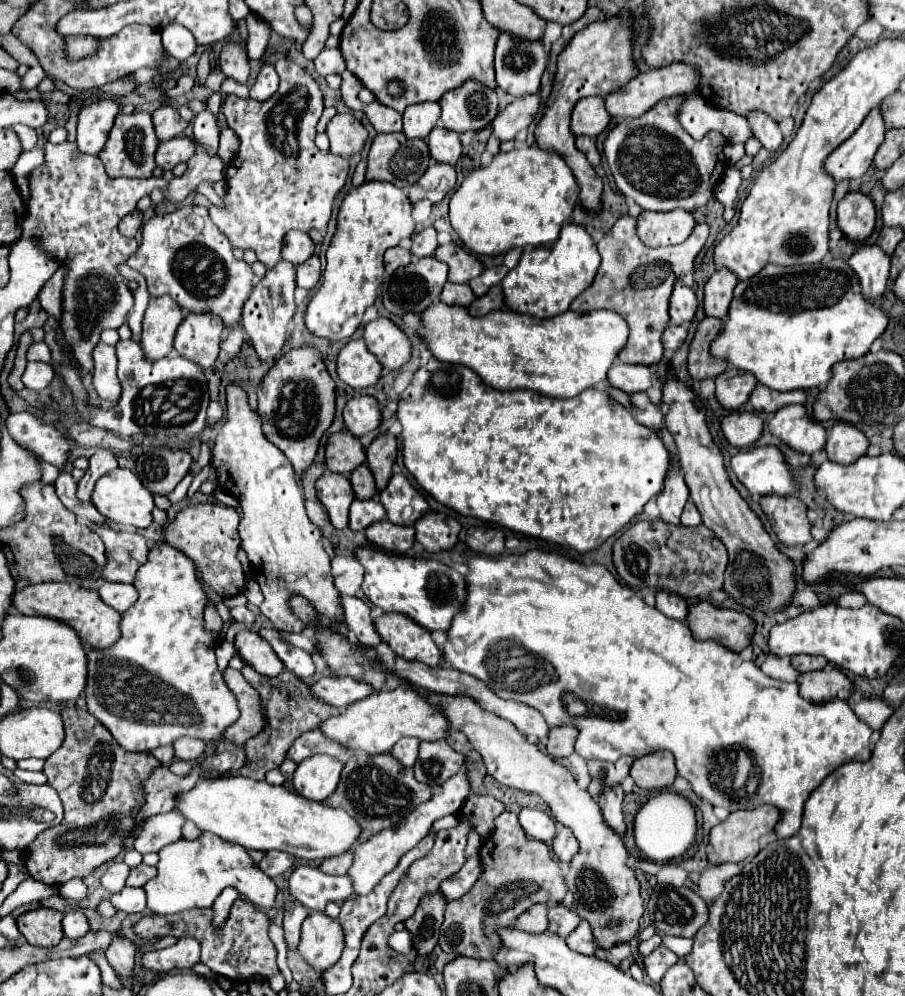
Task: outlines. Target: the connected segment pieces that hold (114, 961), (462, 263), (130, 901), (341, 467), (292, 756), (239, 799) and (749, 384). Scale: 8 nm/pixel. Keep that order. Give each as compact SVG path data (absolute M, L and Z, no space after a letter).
M119 936L113 940L113 944L105 950L105 958L107 962L111 964L111 968L115 970L115 974L119 978L127 978L127 980L133 980L135 978L135 946L129 938L125 936Z
M455 242L439 246L435 258L449 266L449 280L457 284L467 284L471 278L477 278L483 272L483 264Z
M123 888L111 894L111 904L119 912L143 912L145 910L145 892L141 888Z
M339 432L329 438L325 448L325 464L331 472L351 474L363 462L365 462L365 452L359 438L355 438L349 432Z
M311 730L311 732L305 732L303 736L299 736L293 742L293 746L289 748L287 758L299 764L301 760L311 758L315 754L329 754L341 762L345 762L349 758L349 752L341 744L327 740L319 730Z
M243 776L199 780L191 792L179 796L177 810L201 830L213 832L245 850L283 850L303 860L341 856L353 850L361 834L361 826L345 810L307 800L285 786L271 786L265 780L257 782Z
M729 368L715 378L715 384L717 384L717 390L715 390L717 402L725 410L737 410L741 404L747 402L749 394L757 386L757 380L753 374L747 374L737 368Z

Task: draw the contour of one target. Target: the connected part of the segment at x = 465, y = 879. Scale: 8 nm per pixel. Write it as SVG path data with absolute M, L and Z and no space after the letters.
M479 854L469 856L457 874L453 874L451 878L441 882L441 892L445 894L447 900L457 900L473 888L473 884L479 880L481 872L483 872L483 864L481 864Z

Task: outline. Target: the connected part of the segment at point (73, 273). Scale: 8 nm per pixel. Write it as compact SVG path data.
M61 142L61 144L45 144L45 162L31 172L31 198L27 202L27 218L23 222L23 236L35 236L37 244L43 252L51 254L63 268L65 268L65 282L63 282L63 296L61 296L61 330L65 334L67 344L73 350L75 360L85 366L89 372L93 370L91 364L91 350L99 342L99 334L105 328L119 328L127 314L133 308L133 292L127 286L127 280L119 274L119 264L125 264L131 254L137 250L137 242L133 238L125 238L119 234L117 224L121 218L135 210L137 202L151 194L153 188L165 188L167 182L163 178L111 178L105 174L105 168L97 156L87 156L77 150L75 142Z

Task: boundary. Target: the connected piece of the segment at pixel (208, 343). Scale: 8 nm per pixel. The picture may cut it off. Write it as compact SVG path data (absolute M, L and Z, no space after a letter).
M187 314L179 324L173 348L201 368L211 368L219 356L223 320L215 314Z

